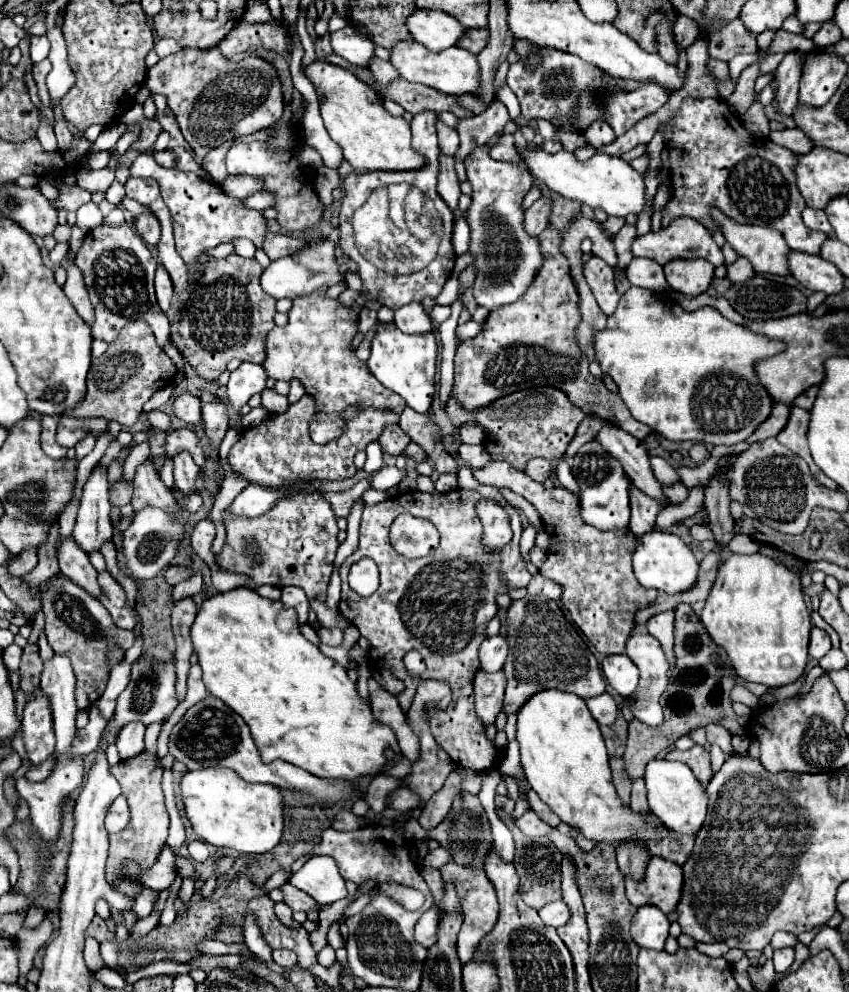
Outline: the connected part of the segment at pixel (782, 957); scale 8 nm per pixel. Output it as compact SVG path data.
M785 947L775 951L773 955L773 963L775 963L775 971L787 971L795 961L795 949L793 947Z

